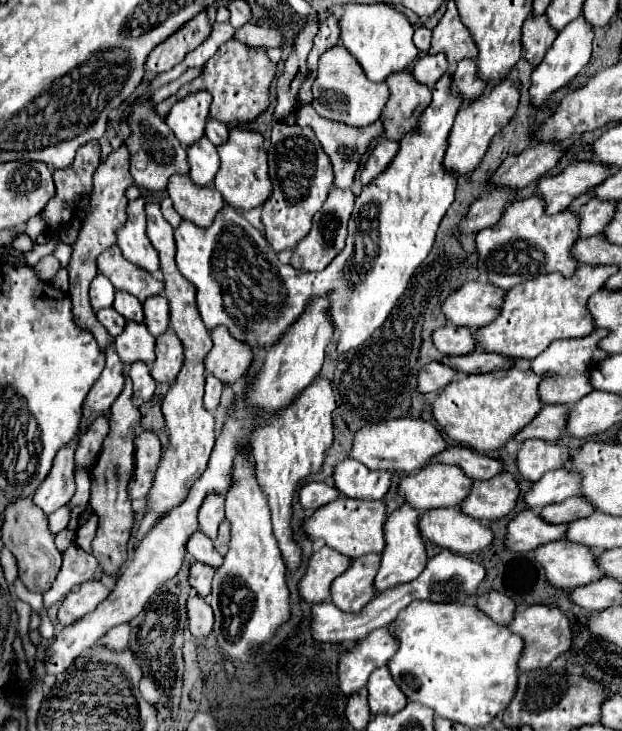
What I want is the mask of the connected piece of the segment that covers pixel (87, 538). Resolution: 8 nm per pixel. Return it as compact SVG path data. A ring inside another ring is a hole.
M91 513L89 519L75 531L75 533L77 533L77 541L75 541L75 543L77 543L81 549L85 549L87 553L91 553L91 541L95 539L95 529L97 529L97 515Z

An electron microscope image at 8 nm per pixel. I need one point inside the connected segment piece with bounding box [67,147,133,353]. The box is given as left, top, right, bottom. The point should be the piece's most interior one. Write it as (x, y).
(108, 200)

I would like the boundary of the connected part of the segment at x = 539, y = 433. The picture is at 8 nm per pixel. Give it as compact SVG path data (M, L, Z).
M545 405L537 417L525 425L513 439L515 441L525 441L525 439L543 439L543 441L557 441L561 437L563 425L565 425L565 411L567 407L553 407Z

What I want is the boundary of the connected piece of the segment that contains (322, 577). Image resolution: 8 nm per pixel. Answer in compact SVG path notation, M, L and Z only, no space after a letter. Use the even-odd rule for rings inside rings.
M323 547L311 555L305 575L297 583L297 591L307 603L323 603L329 599L329 587L349 567L349 557L331 547Z

